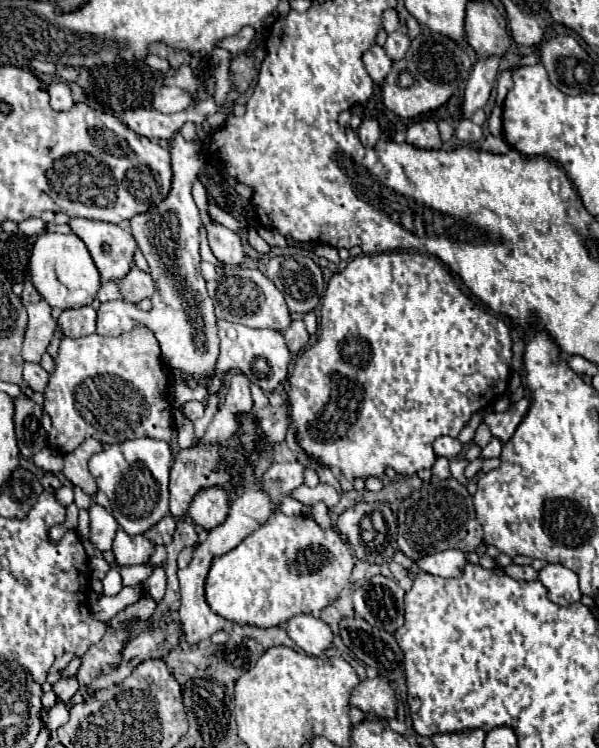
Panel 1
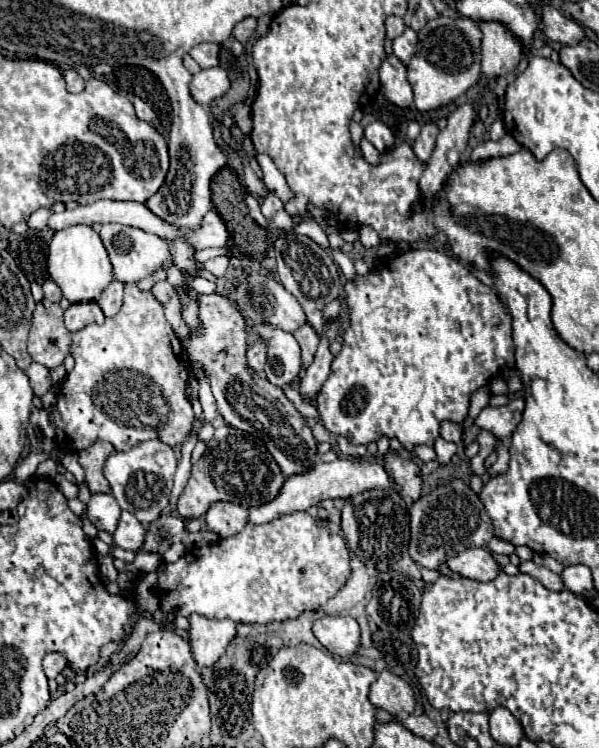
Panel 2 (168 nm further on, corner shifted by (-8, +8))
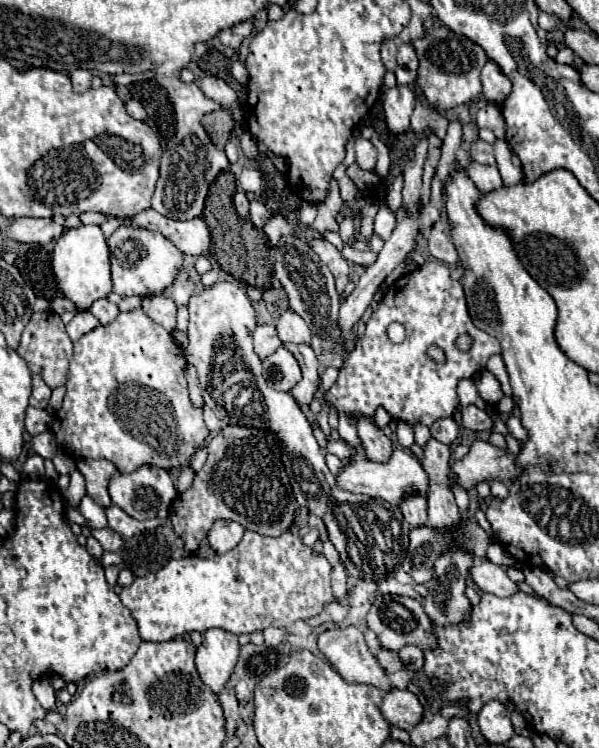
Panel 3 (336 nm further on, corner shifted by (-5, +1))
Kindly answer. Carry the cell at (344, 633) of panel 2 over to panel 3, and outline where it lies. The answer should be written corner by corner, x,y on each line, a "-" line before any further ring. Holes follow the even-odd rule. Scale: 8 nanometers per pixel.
355,626
329,628
321,632
319,650
347,682
371,684
379,690
391,688
387,674
367,648
363,632

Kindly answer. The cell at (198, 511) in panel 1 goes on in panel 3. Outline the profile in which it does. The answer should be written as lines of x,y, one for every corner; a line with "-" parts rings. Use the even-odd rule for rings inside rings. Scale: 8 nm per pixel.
217,520
213,524
213,528
209,530
207,538
209,538
209,544
215,552
223,554
223,552
229,552
231,548
235,548
243,536
245,528
239,524
239,522
233,522
233,520

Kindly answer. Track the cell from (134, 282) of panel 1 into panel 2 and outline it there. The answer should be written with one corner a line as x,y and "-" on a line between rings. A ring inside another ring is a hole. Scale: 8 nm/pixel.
160,281
160,283
156,283
156,285
152,287
152,295
164,305
164,303
168,303
170,297
174,295
174,287
172,287
168,281

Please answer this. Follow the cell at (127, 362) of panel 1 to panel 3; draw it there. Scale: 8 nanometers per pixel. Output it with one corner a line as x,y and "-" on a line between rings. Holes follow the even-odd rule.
137,308
131,312
119,312
111,324
97,326
81,336
73,346
75,350
69,362
67,394
50,426
60,445
75,456
107,458
119,472
133,472
139,464
151,464
167,470
187,466
195,450
207,442
209,430
203,422
203,410
193,408
189,402
185,356
175,344
171,332
155,324
143,308

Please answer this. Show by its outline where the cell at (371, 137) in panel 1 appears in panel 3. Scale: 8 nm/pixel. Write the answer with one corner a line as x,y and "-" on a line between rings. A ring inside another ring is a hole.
359,136
355,140
355,152
357,152
357,164
363,170
373,170
375,162
377,162
377,148
371,144
371,140

